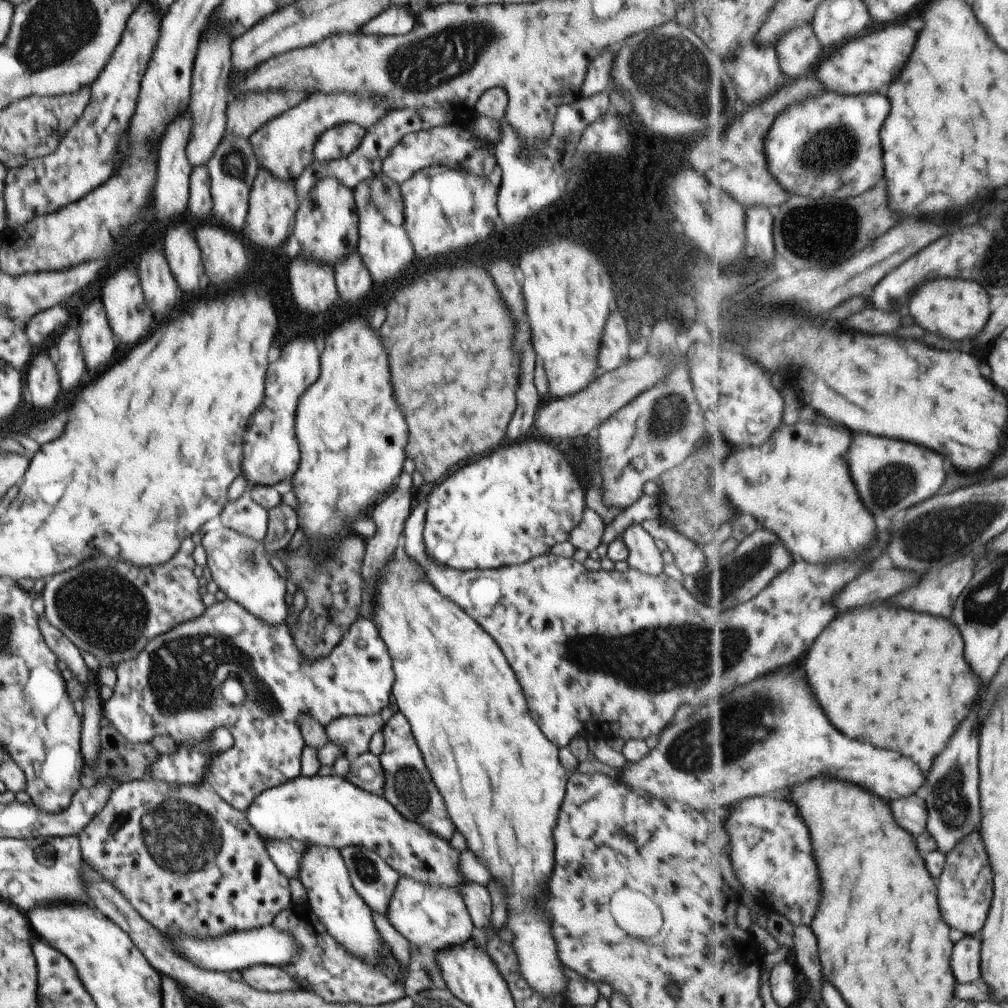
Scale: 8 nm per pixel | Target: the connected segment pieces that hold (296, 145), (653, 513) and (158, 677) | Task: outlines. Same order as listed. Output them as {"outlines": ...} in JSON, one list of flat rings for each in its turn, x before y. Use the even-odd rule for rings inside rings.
{"outlines":[[[319,94,307,96,301,104,285,110,281,116,265,122,259,130,255,130,249,138,255,158,261,168,265,168,273,176,281,180,295,178,314,160,313,147,317,139,327,129,336,124,350,122,362,126,364,130,371,126,387,111,391,111,388,103,383,99,370,99,350,94]],[[642,495,638,500,623,508,610,524,605,525,601,542,609,545,615,537,620,537,627,526,640,525,643,520,659,517,659,508,654,497]],[[224,597,205,608,205,612,195,620,177,624,160,636,151,638,135,658,119,662,114,667,116,682,113,694,109,700,102,702,102,713,108,724,129,744,147,743,151,738,165,734,176,744,191,746,207,740,215,728,227,728,231,732,232,748,211,756,202,782,240,812,247,810,261,792,296,780,307,772,300,761,304,741,299,728,296,728,297,718,309,714,325,727,339,716,378,714,392,700,392,665,371,620,359,616,330,654,307,662,295,648,285,623,269,626],[232,676,247,694,239,706,227,704,217,688,225,678]]]}

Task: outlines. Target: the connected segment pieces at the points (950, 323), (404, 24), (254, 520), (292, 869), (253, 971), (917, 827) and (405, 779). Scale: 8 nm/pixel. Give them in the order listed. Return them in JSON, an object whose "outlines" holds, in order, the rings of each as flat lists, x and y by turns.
{"outlines":[[[937,278,933,282,925,282,915,290,909,302,913,318,925,326,929,332,941,334,951,340,967,340,975,338,985,328,991,316,991,300,981,284,971,280,953,280,953,278]],[[391,6,385,8,379,16,375,16,367,26,361,28,363,34,377,34,377,36,385,36,385,34,407,34,413,28,413,16,409,12,405,12,405,8,401,6]],[[246,489,240,498,227,502,219,514,223,527,235,530,243,536,263,541,266,534,266,511,255,504]],[[267,840,266,852,278,872,287,880,297,878,299,858,307,846,295,840]],[[251,966,241,972,243,983,257,991,289,992,289,990,305,990,303,984,293,980,285,970,278,966]],[[920,793,907,798,907,800,897,800,895,804,895,818,903,828,907,828,911,834,922,836,927,831,927,804]],[[401,712,392,714,385,721,382,733,383,752,378,757,384,778,382,797,395,808,395,812,399,812,399,816,419,824,421,828,425,828,449,842,454,833,453,824,447,816,447,810,445,810,445,804,443,804,439,792,435,790,435,786,429,778,423,758,415,746,415,740,413,740,409,724,403,714]]]}

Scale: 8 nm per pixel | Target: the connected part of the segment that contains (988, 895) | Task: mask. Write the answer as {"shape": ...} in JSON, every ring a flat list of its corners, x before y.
{"shape":[[979,830,965,836,951,854,946,854,946,865,939,882,939,900,947,924,965,934,979,934,983,930,993,902,993,868]]}

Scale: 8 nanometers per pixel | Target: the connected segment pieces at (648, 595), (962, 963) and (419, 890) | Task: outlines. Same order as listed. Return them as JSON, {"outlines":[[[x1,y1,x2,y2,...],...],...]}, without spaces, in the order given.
{"outlines":[[[417,500,411,506,411,510,409,510,409,516,407,516,404,523,405,536,403,536,403,540,405,540,405,544,403,544,403,550,405,550,405,554,411,556,415,562,419,562,423,566,427,578,431,580,431,584,437,588,439,594,443,594,451,602,459,604,459,608,463,608,467,612,467,616,471,616,471,620,475,620,495,640,495,644,501,648,501,653,507,664,509,664,509,668,515,674,515,678,519,680,519,686,521,686,521,690,525,694,525,704,527,704,527,710,529,710,529,716,535,720,535,724,539,724,539,730,543,730,543,736,547,740,551,740,551,744,555,744,557,749,568,746,570,740,579,737,589,726,593,726,596,722,607,722,610,724,614,728,615,735,623,741,628,739,640,739,644,741,648,736,660,735,662,730,672,723,673,716,681,704,697,708,697,706,707,704,713,698,719,698,721,700,725,694,729,694,737,686,749,684,755,678,761,678,761,676,771,674,773,670,781,670,783,666,793,664,793,660,797,662,799,658,805,656,805,652,809,652,809,648,819,638,819,634,837,616,839,610,833,604,833,598,838,596,839,592,849,582,853,582,861,572,870,569,871,564,875,562,875,558,879,558,879,556,883,556,883,553,885,553,885,544,881,542,880,537,883,532,878,532,875,540,871,542,871,548,867,548,867,552,863,552,863,556,857,556,855,560,837,560,835,564,829,562,826,565,809,564,805,560,798,560,794,564,791,564,791,567,787,568,786,572,781,572,755,599,739,604,735,608,714,611,703,606,703,604,699,604,681,586,681,581,672,580,665,576,665,574,647,576,647,574,641,574,641,572,630,568,625,570,625,572,617,572,614,569,611,571,601,569,589,571,585,570,581,563,576,562,572,558,561,558,549,553,534,557,532,560,522,564,491,569,470,569,461,572,461,570,441,568,441,566,437,566,435,562,429,560,429,556,425,554,425,548,423,548,422,531,424,530,423,524,426,506,427,500]],[[965,936,955,944,955,978,959,982,975,982,981,978,981,938]],[[400,875,387,904,385,917,388,924,411,946,432,955,472,939,473,922,461,896,454,889,443,888,439,884,424,884]]]}

